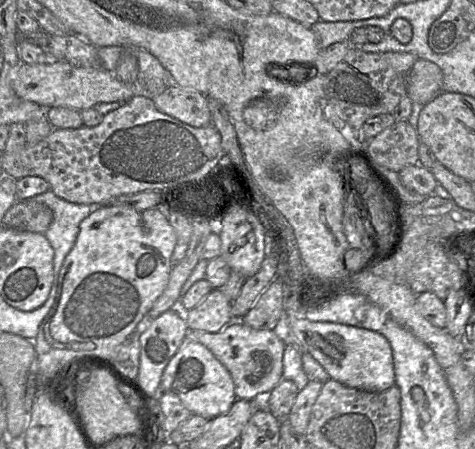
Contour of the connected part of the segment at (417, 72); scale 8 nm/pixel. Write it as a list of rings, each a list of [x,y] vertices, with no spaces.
[[[418,59],[407,76],[407,95],[412,102],[426,105],[441,92],[443,72],[435,63]]]

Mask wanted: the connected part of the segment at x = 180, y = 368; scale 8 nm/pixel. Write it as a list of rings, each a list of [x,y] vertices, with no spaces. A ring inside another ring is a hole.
[[[186,337],[163,371],[162,393],[176,395],[192,414],[207,420],[225,414],[237,400],[235,385],[227,368],[206,346]]]

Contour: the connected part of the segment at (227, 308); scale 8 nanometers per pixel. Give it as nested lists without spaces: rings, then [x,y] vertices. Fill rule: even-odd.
[[[213,289],[197,306],[185,313],[189,329],[219,332],[233,319],[232,302],[218,289]]]

